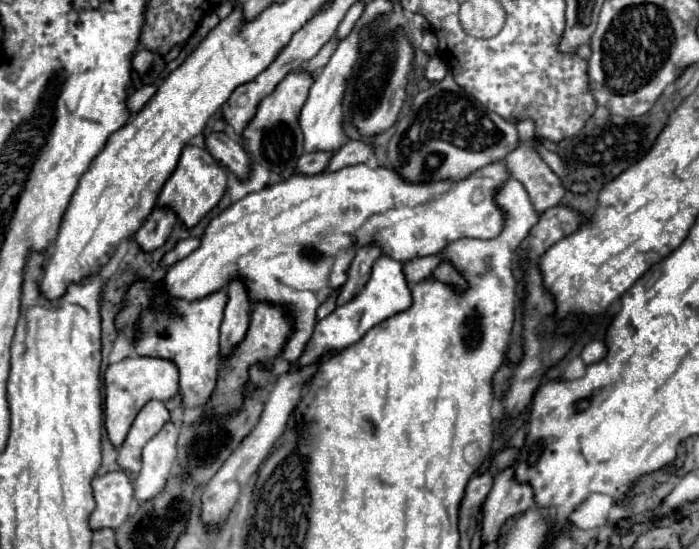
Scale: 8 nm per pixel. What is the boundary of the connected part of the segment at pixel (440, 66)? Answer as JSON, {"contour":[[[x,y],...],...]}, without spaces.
{"contour":[[[432,55],[430,61],[428,61],[428,67],[426,67],[426,79],[430,83],[438,83],[444,77],[446,77],[446,65],[444,65],[444,61],[438,55]]]}

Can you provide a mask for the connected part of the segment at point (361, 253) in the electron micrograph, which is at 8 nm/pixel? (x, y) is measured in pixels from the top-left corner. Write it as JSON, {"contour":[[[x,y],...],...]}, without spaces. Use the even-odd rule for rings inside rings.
{"contour":[[[364,245],[364,247],[356,249],[354,259],[350,263],[350,269],[348,269],[348,281],[344,283],[344,287],[342,287],[340,295],[338,295],[338,305],[348,303],[364,287],[364,283],[368,281],[368,275],[370,275],[370,269],[372,269],[374,261],[382,253],[384,251],[382,251],[380,245]]]}

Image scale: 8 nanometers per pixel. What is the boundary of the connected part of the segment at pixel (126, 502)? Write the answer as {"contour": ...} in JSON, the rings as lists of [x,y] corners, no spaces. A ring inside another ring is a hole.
{"contour":[[[112,471],[92,479],[96,509],[90,515],[90,529],[118,527],[126,521],[134,489],[124,471]]]}

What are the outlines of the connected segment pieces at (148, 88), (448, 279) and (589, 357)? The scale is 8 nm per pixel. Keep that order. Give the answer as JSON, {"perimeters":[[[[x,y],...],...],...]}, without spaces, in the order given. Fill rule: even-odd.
{"perimeters":[[[[144,85],[144,87],[140,87],[140,89],[136,89],[130,97],[128,97],[128,109],[130,111],[140,111],[148,101],[150,101],[150,97],[156,93],[156,85]]],[[[442,263],[442,265],[436,269],[434,275],[436,275],[440,281],[444,281],[444,283],[452,283],[452,285],[456,285],[456,289],[460,289],[460,291],[466,287],[462,275],[460,275],[450,263]]],[[[592,341],[592,343],[588,343],[584,349],[582,349],[582,359],[584,359],[584,363],[588,365],[588,363],[598,363],[600,359],[604,359],[604,355],[606,355],[606,345],[604,345],[604,341]]]]}

